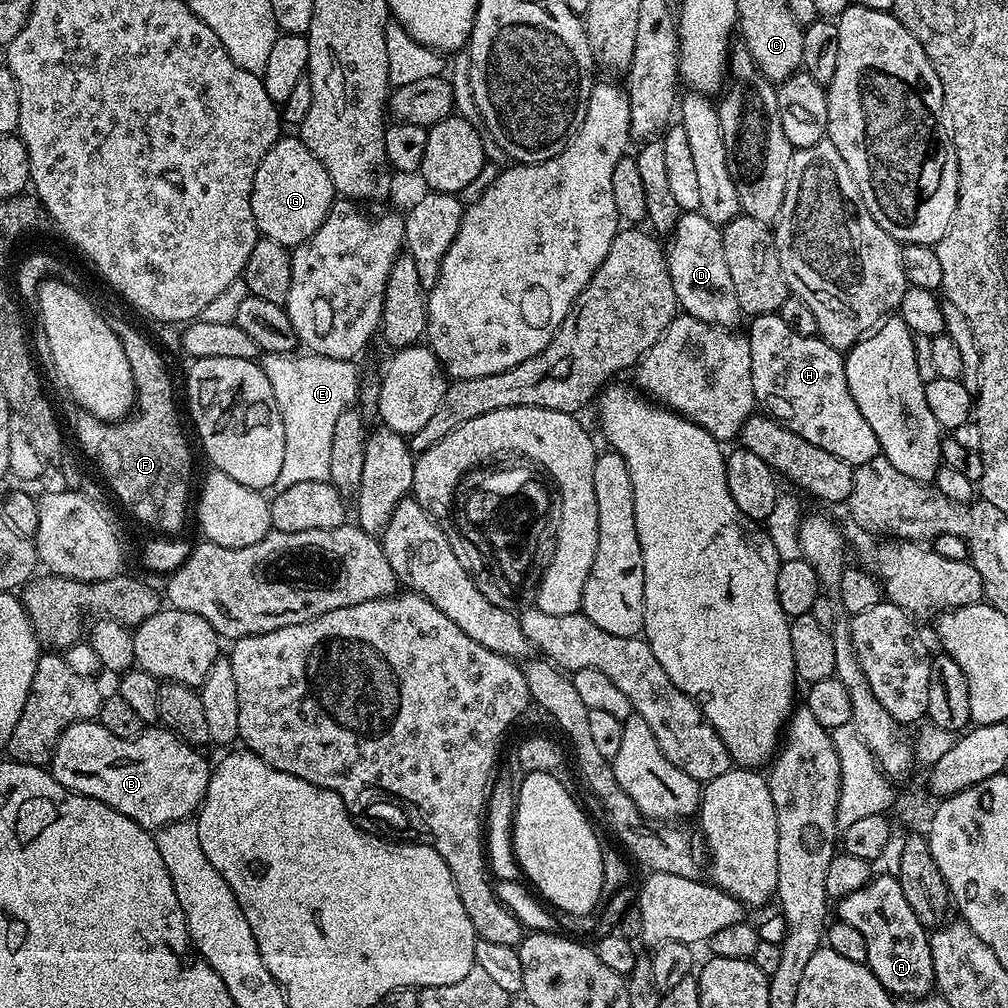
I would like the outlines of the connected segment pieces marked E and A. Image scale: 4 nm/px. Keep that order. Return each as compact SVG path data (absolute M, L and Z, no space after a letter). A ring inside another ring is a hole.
M266 352L259 357L261 370L270 378L270 390L278 402L286 434L286 454L275 487L290 490L298 482L330 481L330 442L338 416L357 403L362 372L350 360L335 360L315 354Z
M873 875L862 890L856 890L854 894L843 896L835 905L834 912L838 920L854 926L854 930L862 933L866 938L868 947L867 965L873 974L882 982L885 990L892 993L896 998L923 998L935 989L936 979L934 978L934 958L930 954L930 932L918 922L914 910L910 910L910 902L906 902L906 894L902 894L902 886L895 875L880 876Z

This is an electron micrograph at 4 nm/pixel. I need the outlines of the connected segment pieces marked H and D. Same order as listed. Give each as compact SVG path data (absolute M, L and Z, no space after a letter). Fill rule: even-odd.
M775 312L751 317L749 324L752 325L746 329L746 335L750 342L750 370L754 378L754 394L757 405L767 415L794 430L798 438L806 438L806 442L822 446L822 450L834 454L834 458L842 458L842 462L847 464L855 466L870 462L875 456L881 455L880 443L874 430L870 430L870 422L862 418L862 410L858 410L858 402L854 402L850 394L841 349L831 348L819 335L794 334L794 330L790 330L790 326L786 326L786 322L782 322L780 315Z
M699 210L686 212L666 244L672 294L683 315L693 316L715 328L735 329L742 320L738 294L734 294L734 281L726 267L723 231L704 217Z

